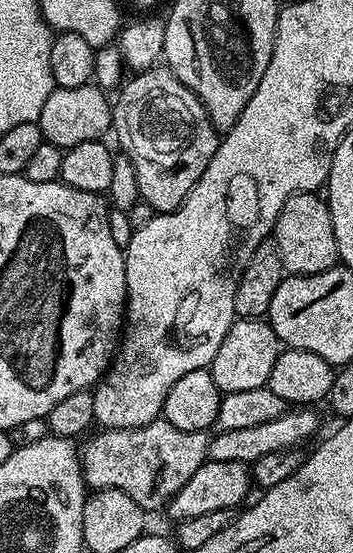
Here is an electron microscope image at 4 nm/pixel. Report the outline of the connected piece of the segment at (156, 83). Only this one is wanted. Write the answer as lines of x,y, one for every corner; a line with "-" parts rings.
155,65
133,77
117,91
118,102
116,98
112,106
112,134
122,145
121,153
135,166
141,201
154,209
151,211
170,214
180,208
196,180
204,176
220,134
210,123
201,100
165,65

